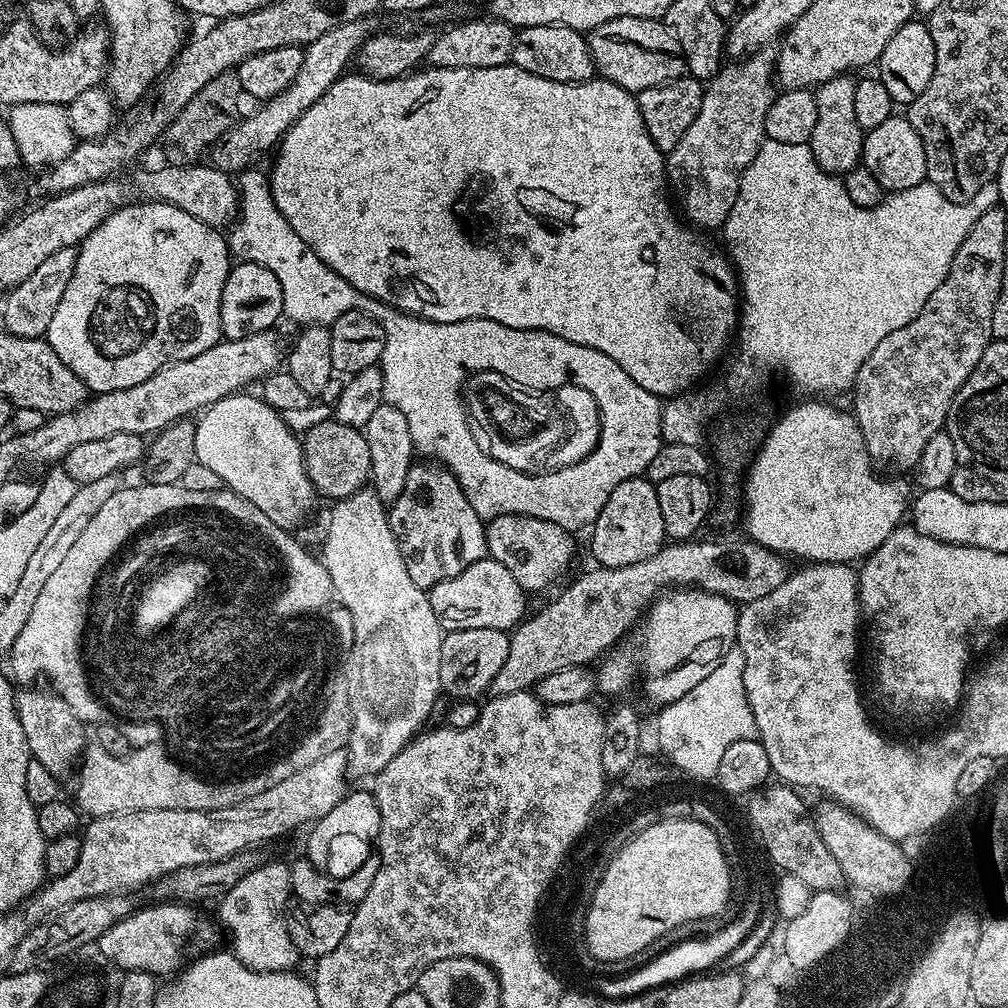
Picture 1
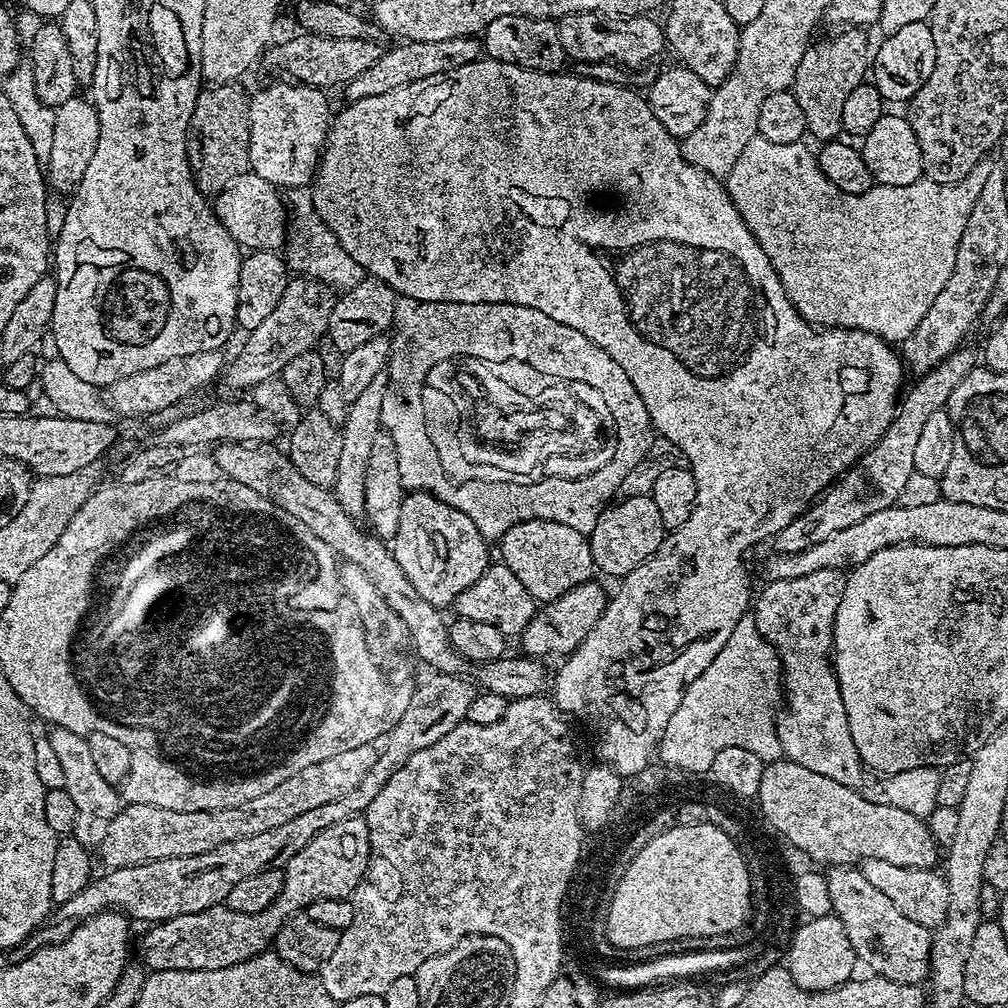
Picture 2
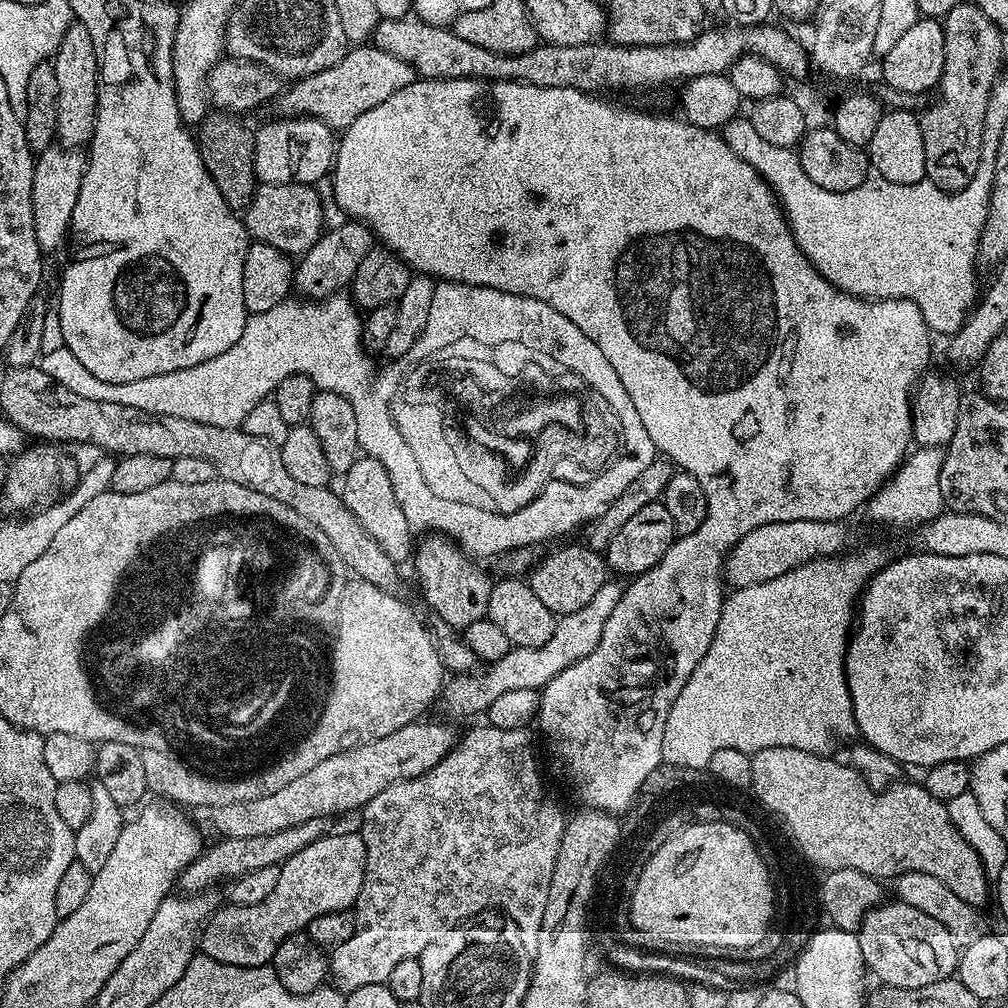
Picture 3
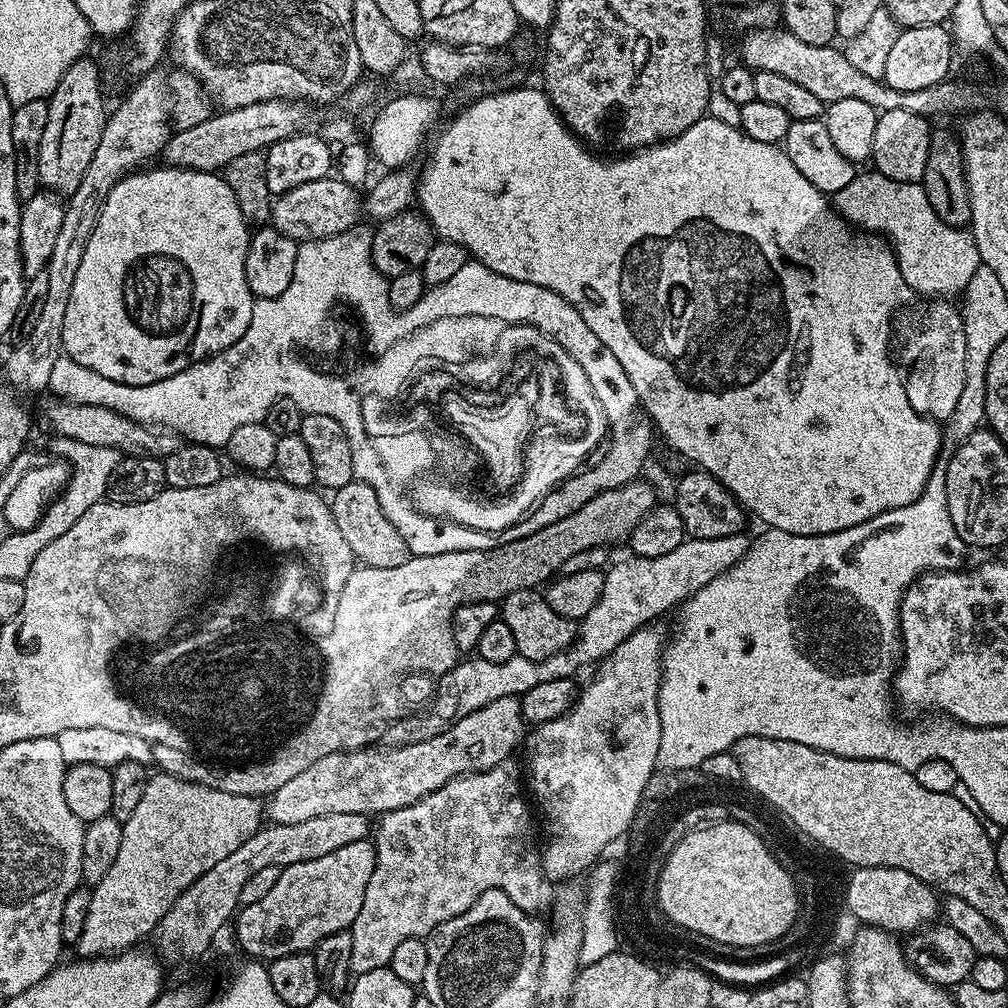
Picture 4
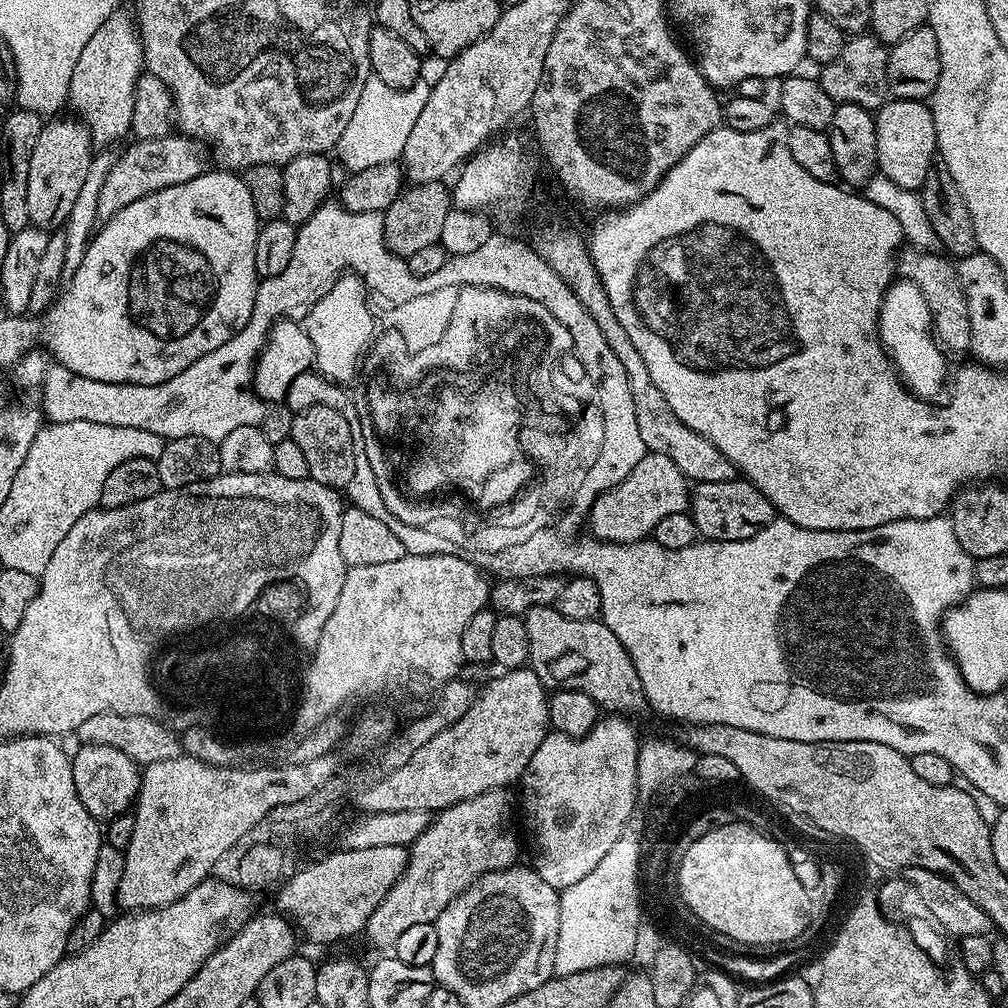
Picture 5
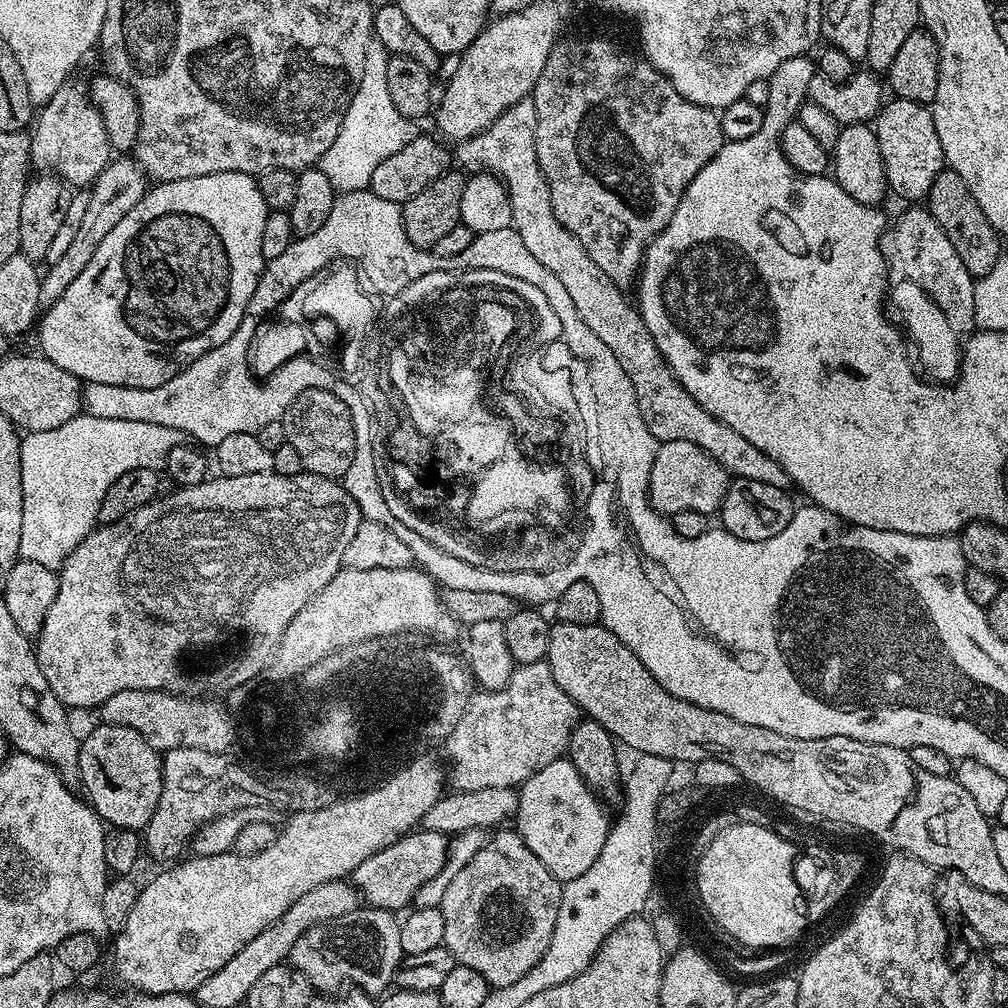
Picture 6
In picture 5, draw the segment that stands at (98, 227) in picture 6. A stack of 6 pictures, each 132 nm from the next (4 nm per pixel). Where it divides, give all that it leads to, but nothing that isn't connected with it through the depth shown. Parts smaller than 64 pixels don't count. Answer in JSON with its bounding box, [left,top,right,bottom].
[97,134,209,221]

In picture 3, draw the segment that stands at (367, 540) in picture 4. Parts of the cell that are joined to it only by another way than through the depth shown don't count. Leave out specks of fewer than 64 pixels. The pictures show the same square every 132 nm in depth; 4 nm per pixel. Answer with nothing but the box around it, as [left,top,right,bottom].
[342,454,414,562]

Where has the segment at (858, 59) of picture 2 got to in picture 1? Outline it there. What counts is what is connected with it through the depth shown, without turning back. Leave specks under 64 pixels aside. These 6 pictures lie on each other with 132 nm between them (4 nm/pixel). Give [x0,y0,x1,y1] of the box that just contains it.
[810,74,866,177]

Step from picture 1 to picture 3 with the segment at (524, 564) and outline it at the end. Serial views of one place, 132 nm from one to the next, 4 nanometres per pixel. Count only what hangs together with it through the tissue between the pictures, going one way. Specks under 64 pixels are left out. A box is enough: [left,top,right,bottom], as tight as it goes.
[527,542,610,617]

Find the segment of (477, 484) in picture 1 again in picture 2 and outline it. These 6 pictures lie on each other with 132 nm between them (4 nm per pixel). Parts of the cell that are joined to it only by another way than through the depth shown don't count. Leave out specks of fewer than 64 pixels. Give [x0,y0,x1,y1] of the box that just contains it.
[282,194,654,542]

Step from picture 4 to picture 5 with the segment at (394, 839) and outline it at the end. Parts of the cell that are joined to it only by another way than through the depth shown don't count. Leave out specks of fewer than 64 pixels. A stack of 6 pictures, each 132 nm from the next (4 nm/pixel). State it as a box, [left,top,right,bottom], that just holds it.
[363,788,520,949]

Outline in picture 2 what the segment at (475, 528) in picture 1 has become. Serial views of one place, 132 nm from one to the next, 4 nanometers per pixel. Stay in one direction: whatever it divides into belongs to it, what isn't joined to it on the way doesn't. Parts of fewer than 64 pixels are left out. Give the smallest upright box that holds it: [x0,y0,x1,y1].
[390,490,490,610]

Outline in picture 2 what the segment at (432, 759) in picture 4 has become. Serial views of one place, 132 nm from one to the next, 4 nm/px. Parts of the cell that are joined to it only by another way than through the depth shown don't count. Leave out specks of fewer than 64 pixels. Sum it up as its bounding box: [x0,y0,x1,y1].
[98,744,377,870]

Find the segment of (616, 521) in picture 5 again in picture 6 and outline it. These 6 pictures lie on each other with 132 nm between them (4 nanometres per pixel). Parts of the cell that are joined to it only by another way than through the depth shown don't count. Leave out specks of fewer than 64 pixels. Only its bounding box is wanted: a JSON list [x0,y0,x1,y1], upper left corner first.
[648,442,729,518]

